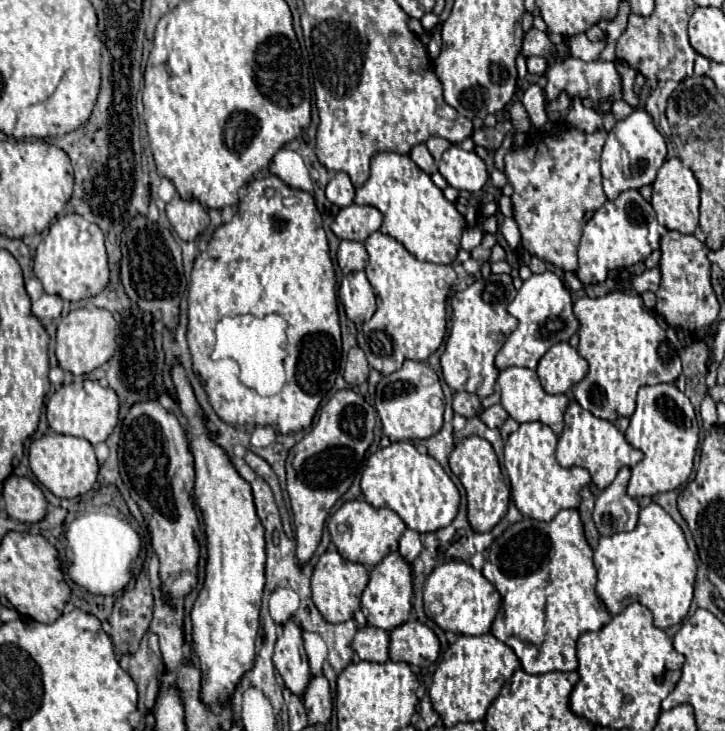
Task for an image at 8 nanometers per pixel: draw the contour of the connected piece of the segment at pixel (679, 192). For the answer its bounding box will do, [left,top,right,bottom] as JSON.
[650,157,700,233]

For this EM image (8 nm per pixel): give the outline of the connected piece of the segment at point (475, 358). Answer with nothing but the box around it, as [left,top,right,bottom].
[440,275,516,399]

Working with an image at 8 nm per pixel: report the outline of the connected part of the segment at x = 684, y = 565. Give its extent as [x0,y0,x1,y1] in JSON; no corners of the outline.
[594,503,696,629]

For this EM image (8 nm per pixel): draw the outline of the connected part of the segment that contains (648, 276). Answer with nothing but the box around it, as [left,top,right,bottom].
[632,267,660,293]

